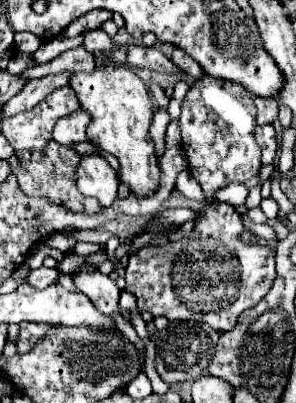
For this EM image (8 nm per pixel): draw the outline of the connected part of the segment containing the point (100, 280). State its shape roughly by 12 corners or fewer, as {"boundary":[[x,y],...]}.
{"boundary":[[94,267],[74,275],[74,283],[98,311],[132,315],[118,303],[120,289]]}

